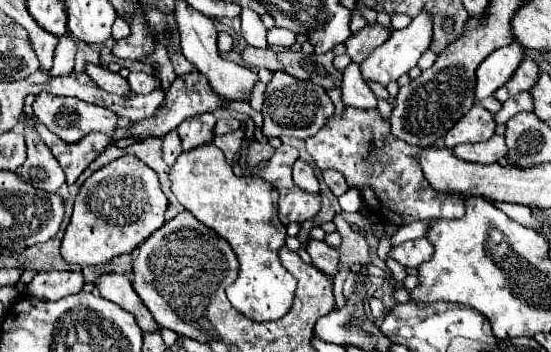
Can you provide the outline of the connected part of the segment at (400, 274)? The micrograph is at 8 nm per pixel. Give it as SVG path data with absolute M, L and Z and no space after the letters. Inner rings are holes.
M388 256L387 258L386 265L390 269L392 276L396 280L395 288L403 288L404 287L403 281L408 275L405 268L390 256Z

